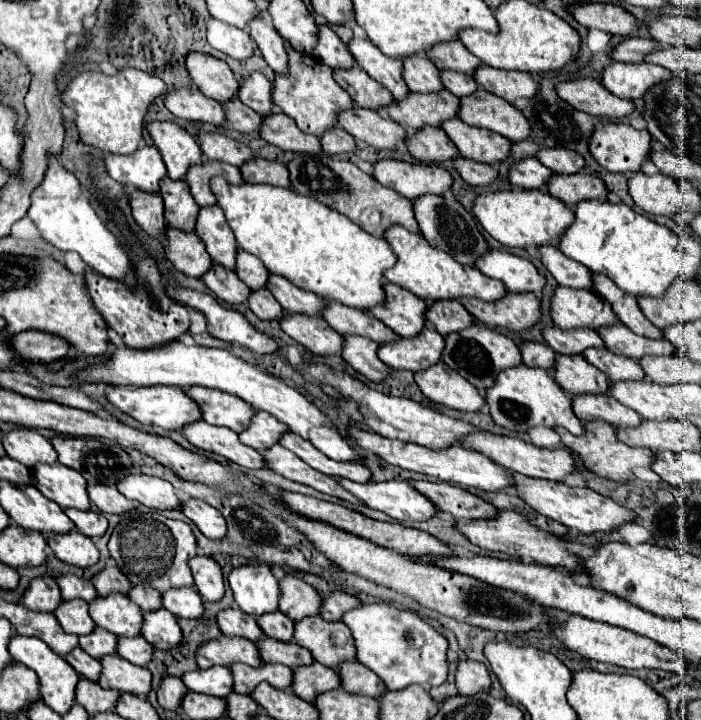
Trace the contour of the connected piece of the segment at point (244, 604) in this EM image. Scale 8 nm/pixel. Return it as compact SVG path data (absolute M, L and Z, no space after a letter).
M248 564L238 566L228 576L236 604L250 616L278 612L280 584L270 566Z

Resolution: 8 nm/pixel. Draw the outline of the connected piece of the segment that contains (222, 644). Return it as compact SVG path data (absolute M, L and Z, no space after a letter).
M220 636L200 646L196 662L200 668L232 666L238 662L248 666L264 666L258 646L246 638L234 638L234 636Z

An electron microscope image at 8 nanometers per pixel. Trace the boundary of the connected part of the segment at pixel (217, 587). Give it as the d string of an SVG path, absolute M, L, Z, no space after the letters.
M196 556L192 558L190 568L200 596L204 600L218 602L224 596L224 576L222 576L220 564L208 556Z

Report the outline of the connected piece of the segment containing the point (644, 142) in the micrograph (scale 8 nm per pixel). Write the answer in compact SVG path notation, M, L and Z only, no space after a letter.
M608 124L592 134L592 156L608 172L638 174L650 160L652 136L628 124Z

